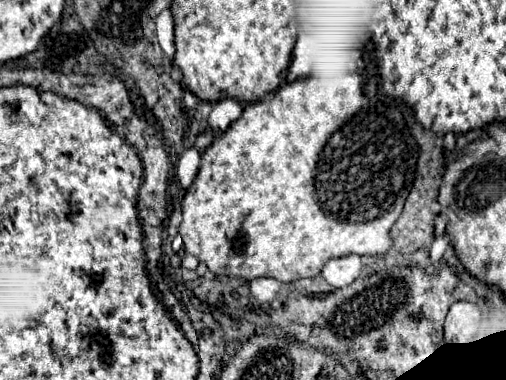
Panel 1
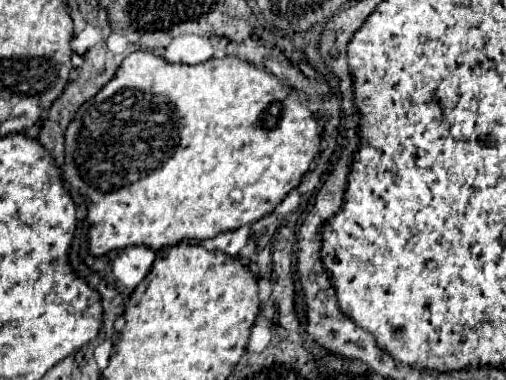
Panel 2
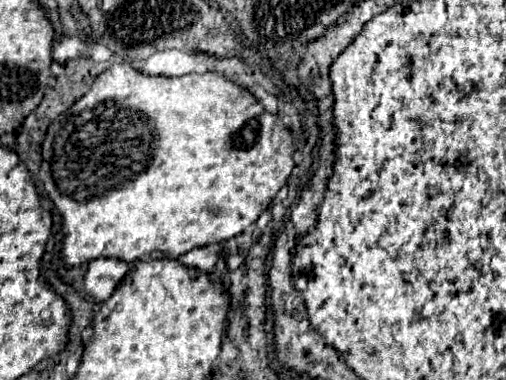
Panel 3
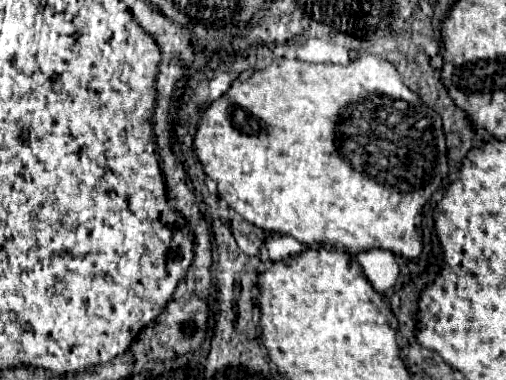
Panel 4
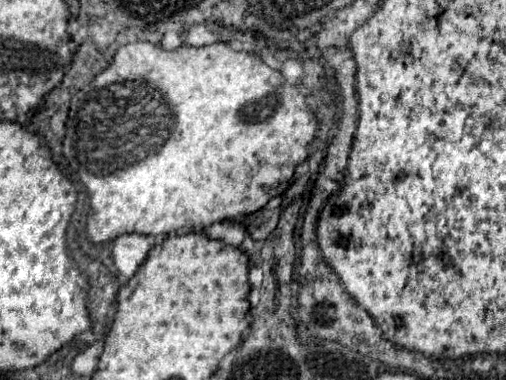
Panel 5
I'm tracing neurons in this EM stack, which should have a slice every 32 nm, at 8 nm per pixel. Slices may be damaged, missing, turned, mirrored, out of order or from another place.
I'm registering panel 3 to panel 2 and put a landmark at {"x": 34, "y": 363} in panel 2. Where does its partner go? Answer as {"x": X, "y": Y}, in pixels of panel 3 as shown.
{"x": 5, "y": 369}

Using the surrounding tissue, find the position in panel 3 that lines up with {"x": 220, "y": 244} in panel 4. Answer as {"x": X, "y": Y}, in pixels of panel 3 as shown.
{"x": 260, "y": 261}

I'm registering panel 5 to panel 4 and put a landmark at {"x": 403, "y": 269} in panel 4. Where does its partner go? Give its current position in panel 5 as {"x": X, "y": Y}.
{"x": 109, "y": 252}

